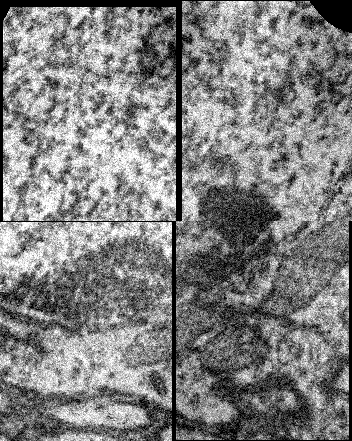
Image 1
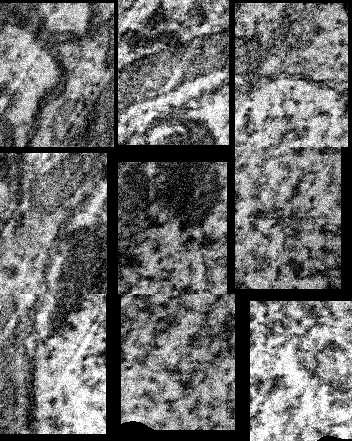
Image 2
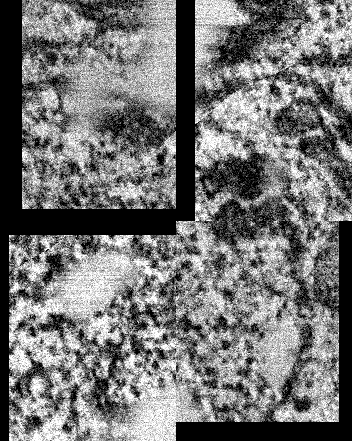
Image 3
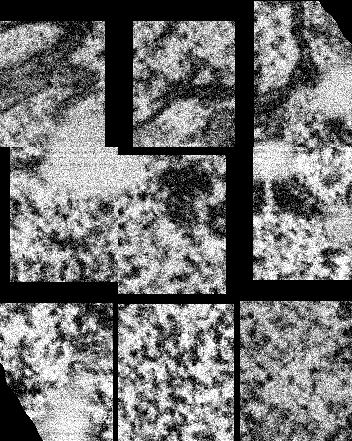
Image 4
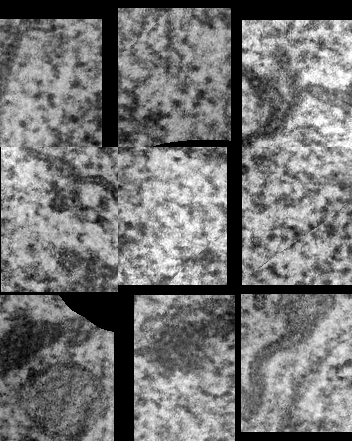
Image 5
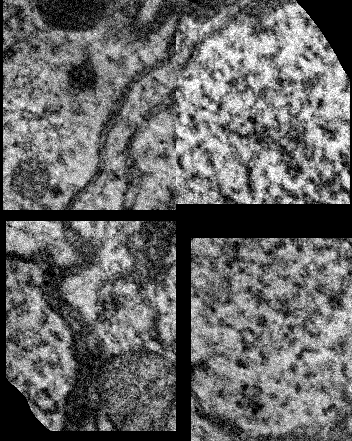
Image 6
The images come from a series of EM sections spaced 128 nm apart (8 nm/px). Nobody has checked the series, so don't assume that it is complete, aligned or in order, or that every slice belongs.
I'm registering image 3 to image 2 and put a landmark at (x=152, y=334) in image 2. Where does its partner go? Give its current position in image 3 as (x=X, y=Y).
(x=62, y=187)

